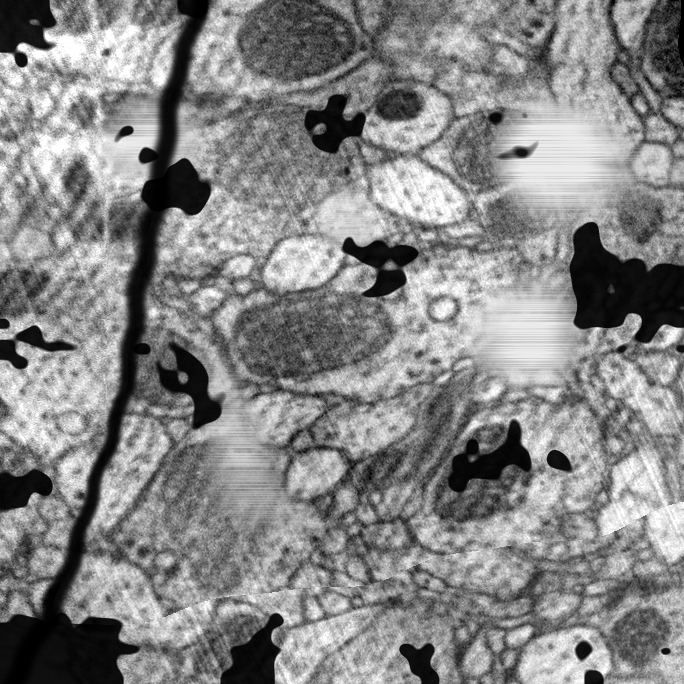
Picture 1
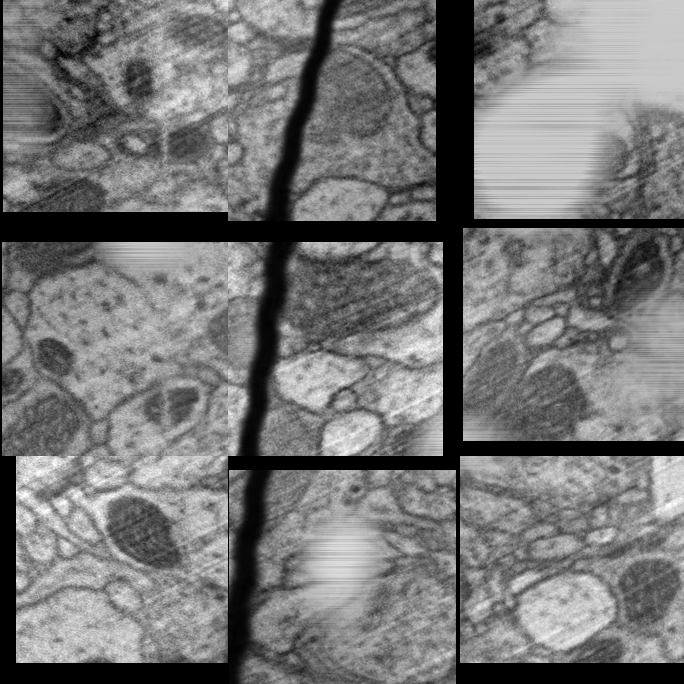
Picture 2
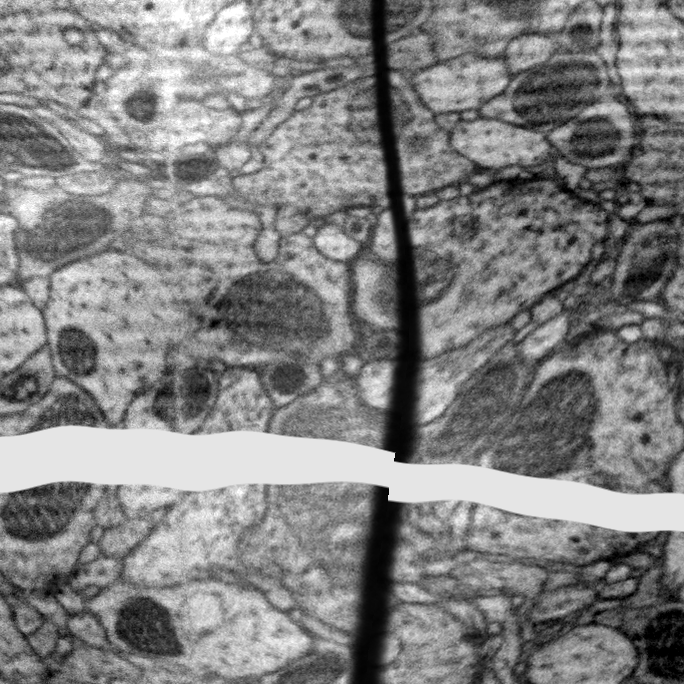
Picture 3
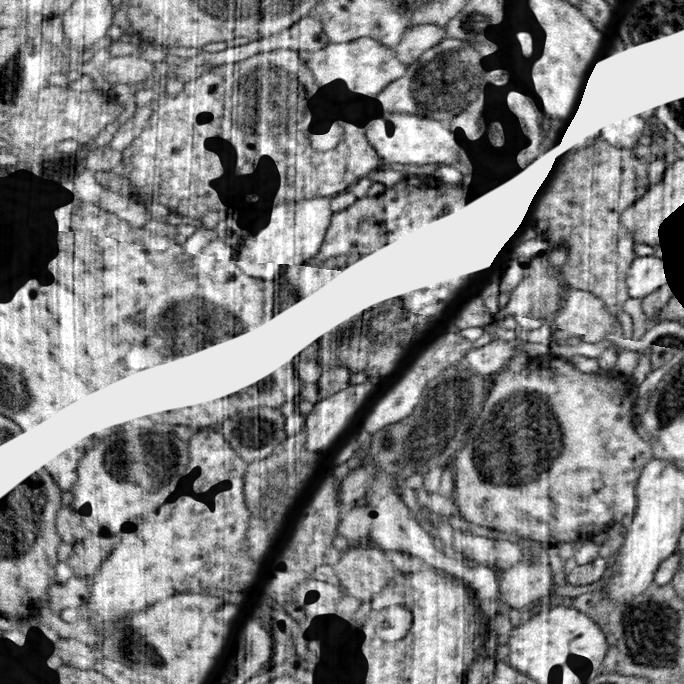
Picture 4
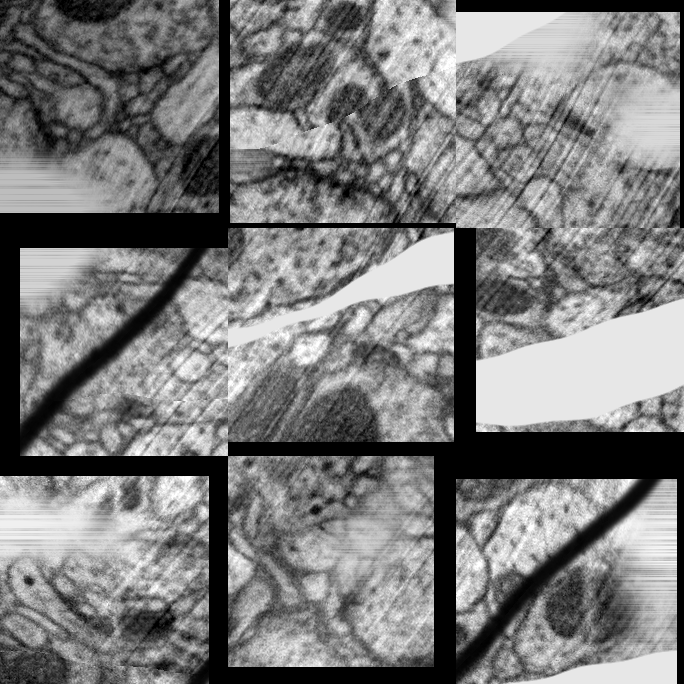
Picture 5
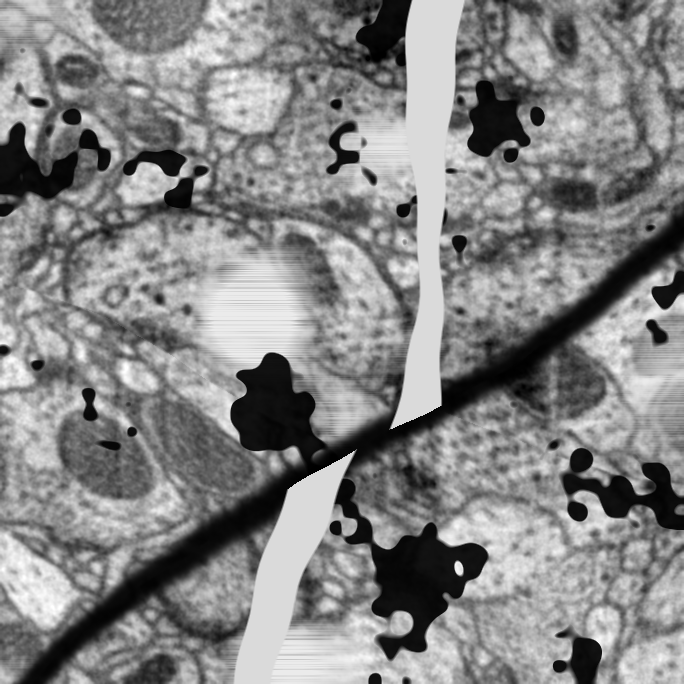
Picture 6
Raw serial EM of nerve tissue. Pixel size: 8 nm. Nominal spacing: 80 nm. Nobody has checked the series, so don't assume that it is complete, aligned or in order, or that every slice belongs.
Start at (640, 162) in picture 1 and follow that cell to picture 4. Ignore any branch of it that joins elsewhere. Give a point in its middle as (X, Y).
(623, 128)

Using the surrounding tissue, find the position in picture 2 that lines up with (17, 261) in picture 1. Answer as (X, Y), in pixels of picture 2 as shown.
(76, 174)

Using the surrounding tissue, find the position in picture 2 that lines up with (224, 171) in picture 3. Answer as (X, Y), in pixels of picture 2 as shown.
(223, 151)

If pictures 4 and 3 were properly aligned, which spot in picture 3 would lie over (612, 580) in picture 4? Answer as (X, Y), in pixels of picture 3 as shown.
(642, 597)

